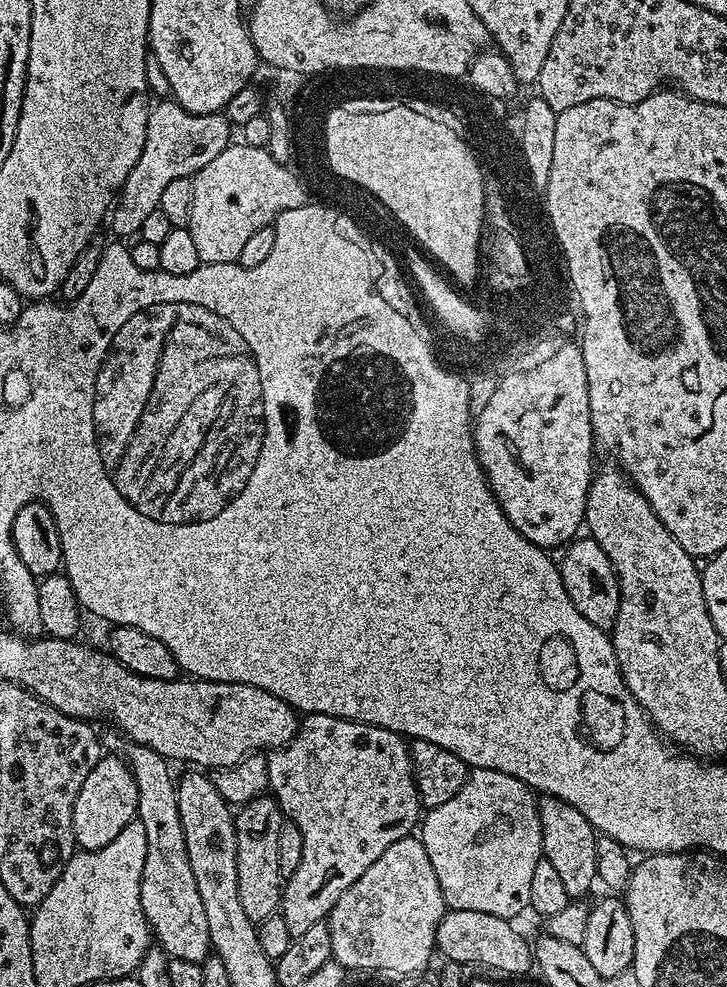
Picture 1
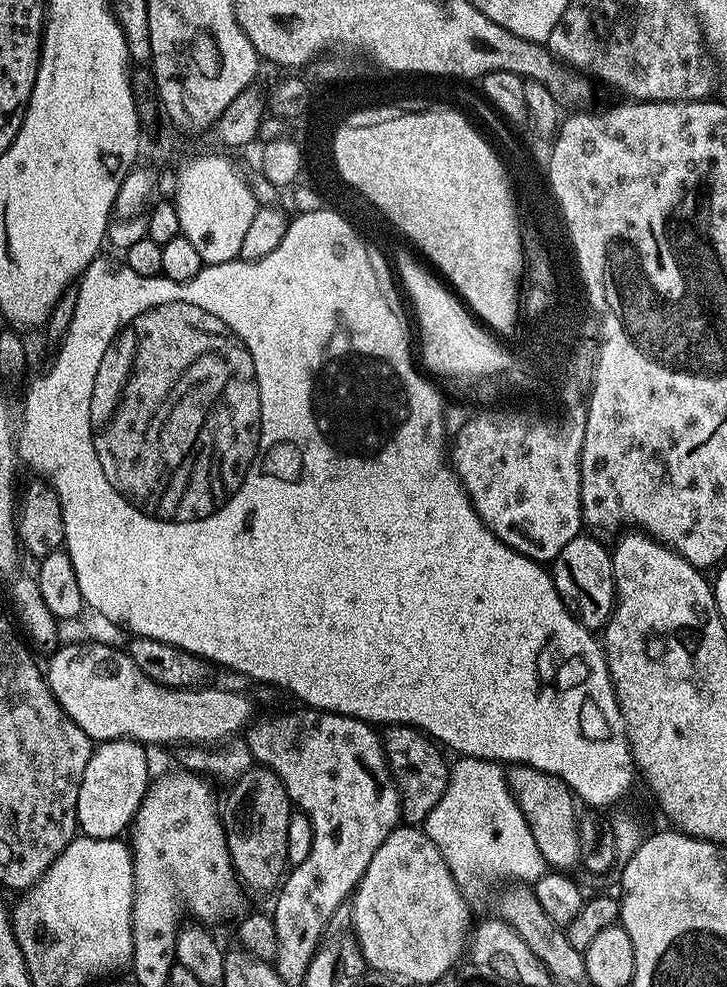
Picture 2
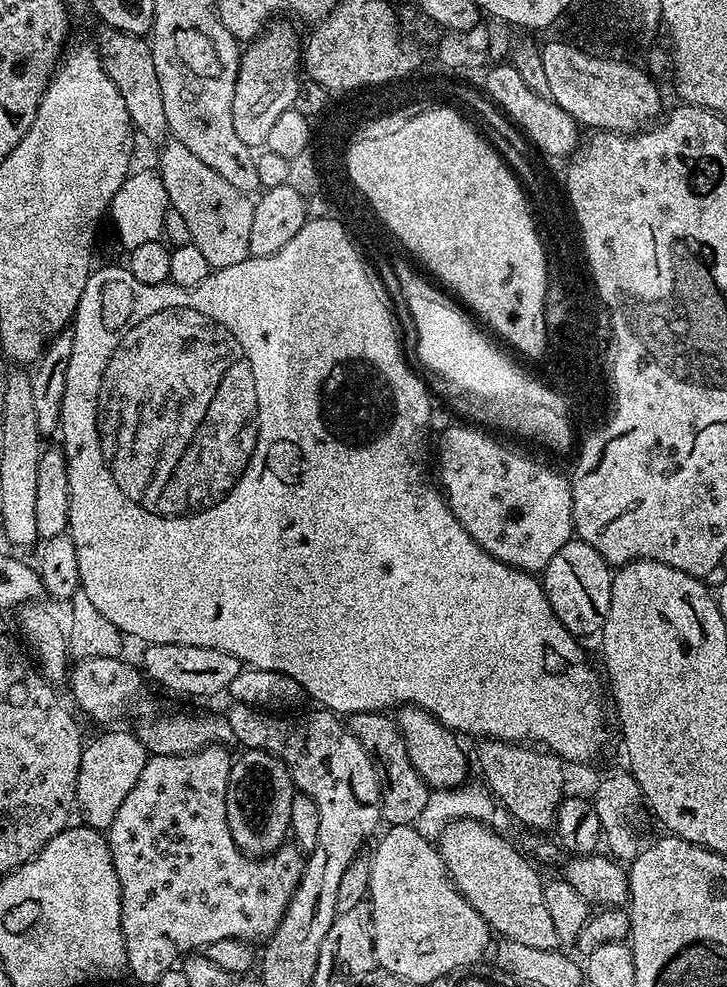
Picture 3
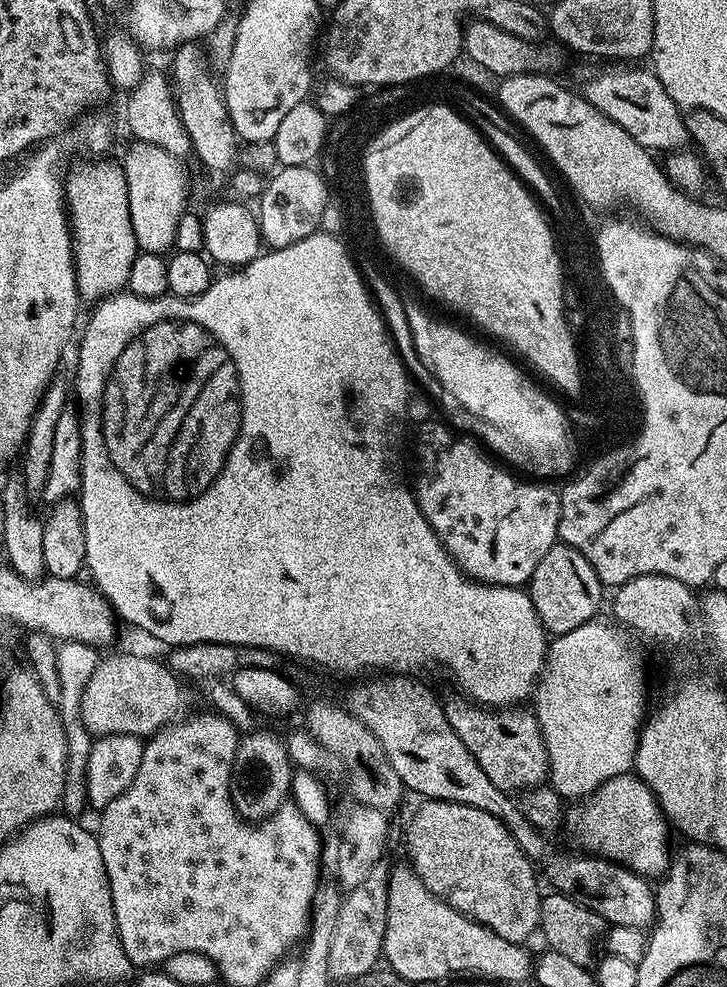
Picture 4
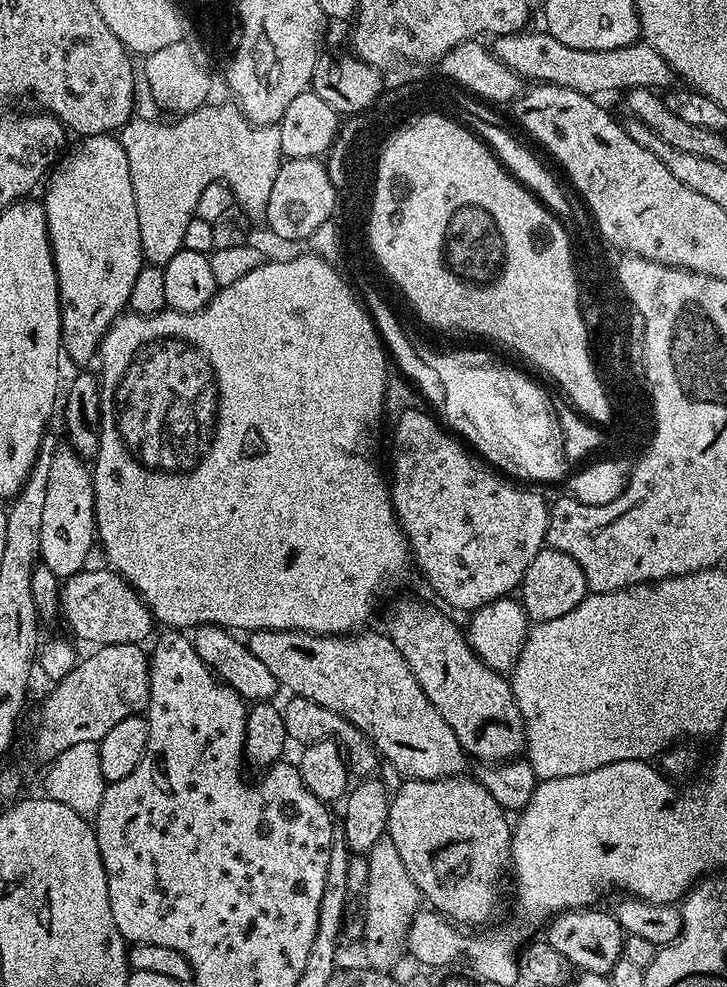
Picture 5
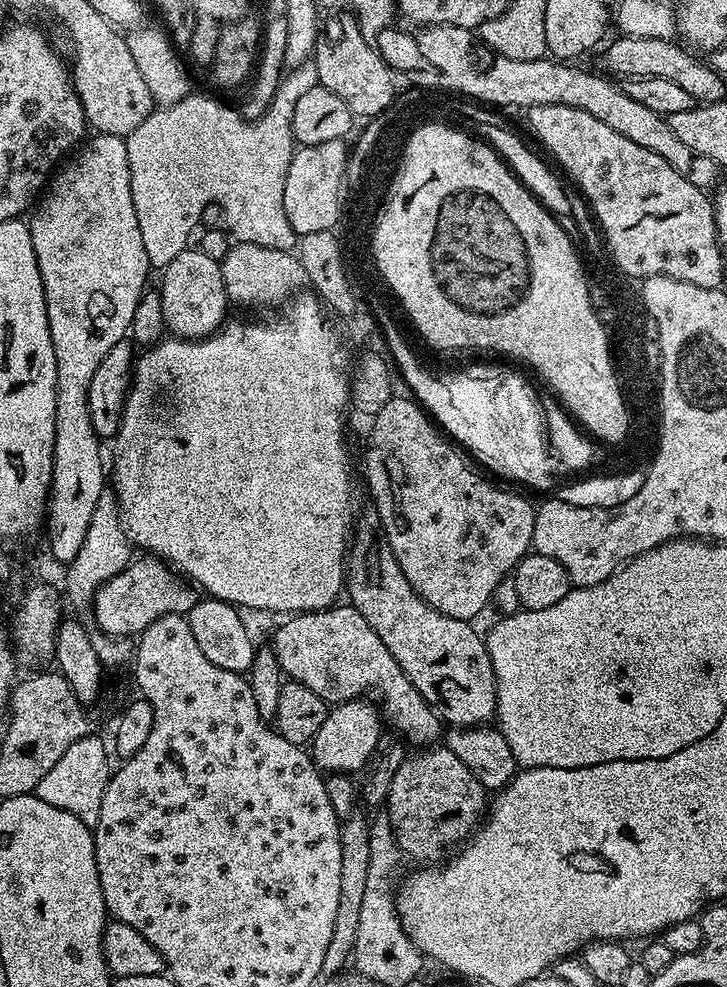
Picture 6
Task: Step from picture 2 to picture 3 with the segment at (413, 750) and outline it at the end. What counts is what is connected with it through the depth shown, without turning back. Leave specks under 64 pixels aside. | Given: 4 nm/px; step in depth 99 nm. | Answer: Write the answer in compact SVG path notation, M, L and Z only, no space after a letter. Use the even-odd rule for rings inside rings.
M353 712L347 717L346 723L354 738L358 738L358 742L362 742L362 746L372 755L382 773L382 780L386 785L380 802L383 819L392 826L415 825L422 810L426 810L430 789L410 762L410 754L406 754L406 742L395 719L384 712Z

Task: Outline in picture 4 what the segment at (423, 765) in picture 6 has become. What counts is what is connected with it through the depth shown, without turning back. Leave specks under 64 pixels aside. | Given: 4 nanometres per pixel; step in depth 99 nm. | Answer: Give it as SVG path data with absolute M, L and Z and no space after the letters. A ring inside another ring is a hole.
M424 800L421 805L421 808L408 820L408 829L404 832L404 840L408 843L413 858L416 859L414 864L418 869L418 875L424 879L425 884L431 888L433 894L445 900L450 907L458 910L463 916L469 916L470 919L477 920L479 924L483 924L491 932L498 934L498 938L506 938L506 942L523 945L528 942L524 940L530 939L532 935L535 937L540 926L540 902L542 899L542 891L540 892L539 886L536 885L538 872L532 861L529 860L528 855L520 849L518 842L514 842L514 838L506 830L506 826L498 818L494 818L494 814L490 814L486 810L478 810L474 806L455 804L449 800Z

